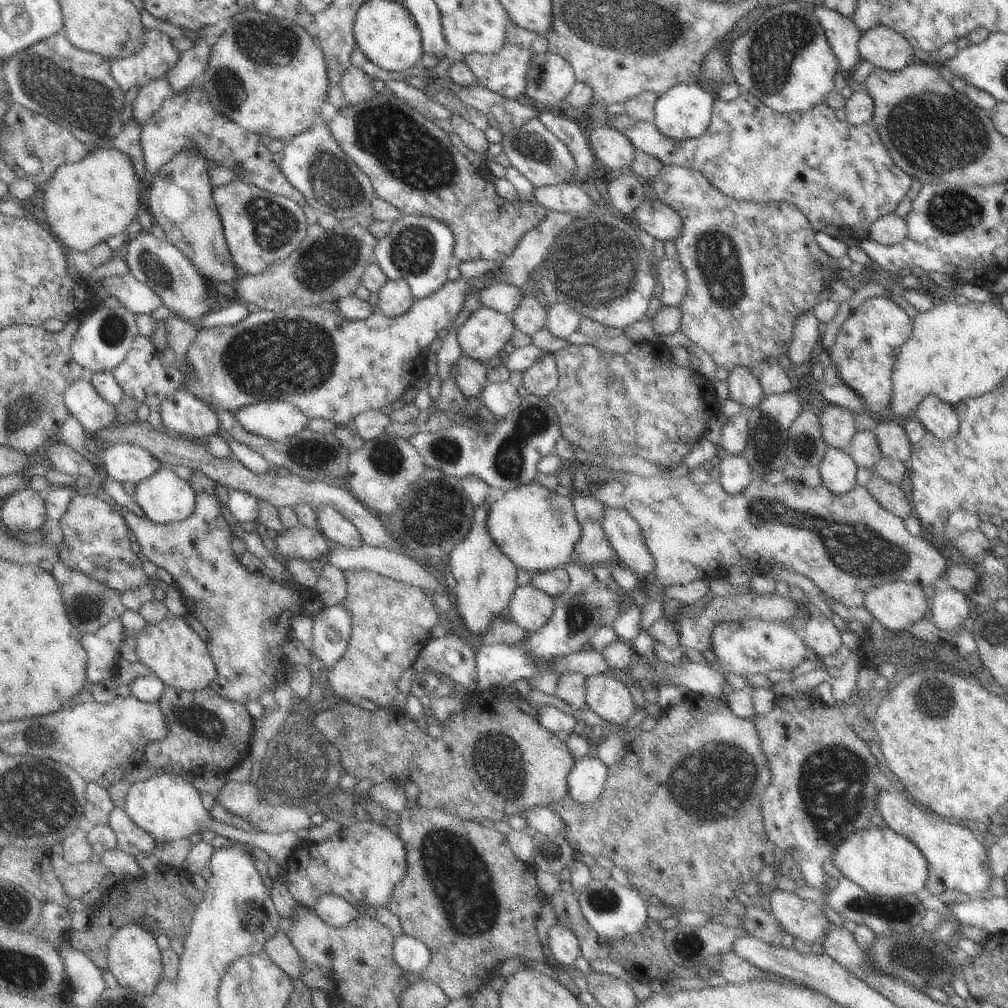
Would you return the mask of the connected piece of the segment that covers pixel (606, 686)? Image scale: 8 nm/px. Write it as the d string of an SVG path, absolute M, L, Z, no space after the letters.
M612 674L588 677L585 702L603 722L615 726L624 726L636 708L628 682L623 677Z

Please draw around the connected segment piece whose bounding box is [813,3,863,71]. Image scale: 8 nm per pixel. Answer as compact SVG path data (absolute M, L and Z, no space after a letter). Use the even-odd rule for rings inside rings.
M817 3L813 7L815 16L825 31L828 43L840 68L846 71L856 67L862 60L858 44L860 44L863 33L858 29L858 26L851 17L838 14L834 10L828 10L821 3Z

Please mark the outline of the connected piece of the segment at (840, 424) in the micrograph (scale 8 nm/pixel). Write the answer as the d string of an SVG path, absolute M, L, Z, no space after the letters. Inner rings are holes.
M827 404L819 413L824 442L836 450L848 452L856 431L853 414L834 404Z

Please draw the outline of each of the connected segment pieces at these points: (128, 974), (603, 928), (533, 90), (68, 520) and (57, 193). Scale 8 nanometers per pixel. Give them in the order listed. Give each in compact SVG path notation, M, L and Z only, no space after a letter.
M130 922L120 928L108 946L108 969L116 977L118 985L126 990L132 990L135 996L150 996L154 994L158 982L160 982L163 970L161 952L156 944L156 933L147 928L143 922Z
M612 877L603 881L593 879L576 898L588 924L610 940L621 940L635 934L649 920L646 909L648 897L619 884Z
M537 54L530 60L525 94L542 108L559 109L577 84L574 70L558 54Z
M77 494L60 520L63 542L60 546L60 561L72 570L106 584L121 594L154 581L142 569L143 558L132 551L130 528L118 510L111 504L93 495Z
M109 144L102 148L97 147L79 162L61 165L48 183L40 188L46 215L45 225L67 252L88 252L112 236L126 232L130 223L134 222L134 218L142 212L145 204L144 188L140 188L140 180L135 175L134 164L128 154L122 154Z

